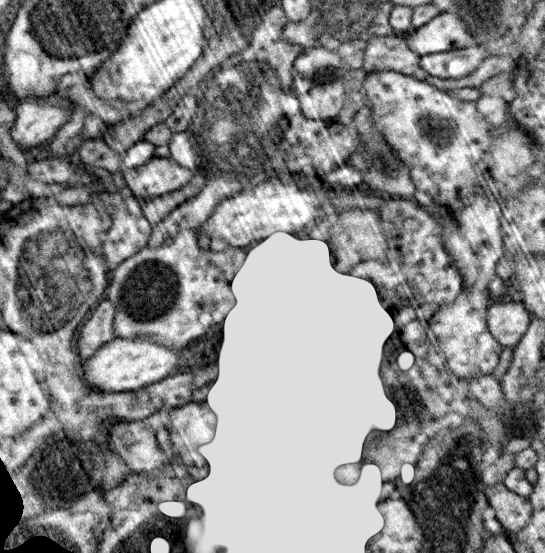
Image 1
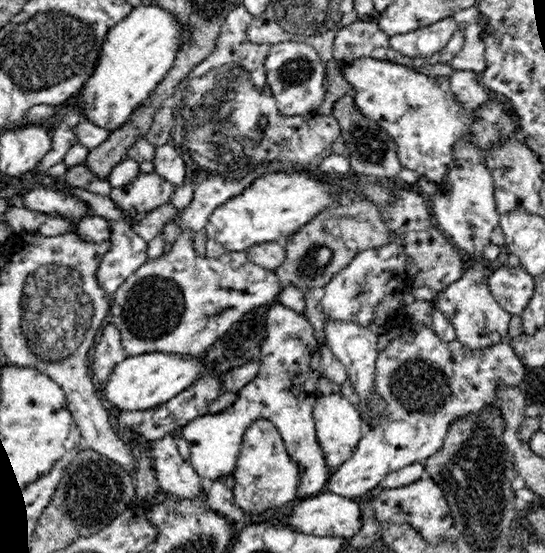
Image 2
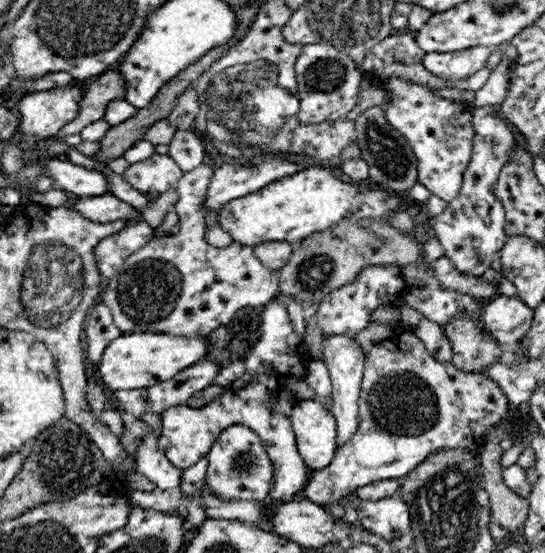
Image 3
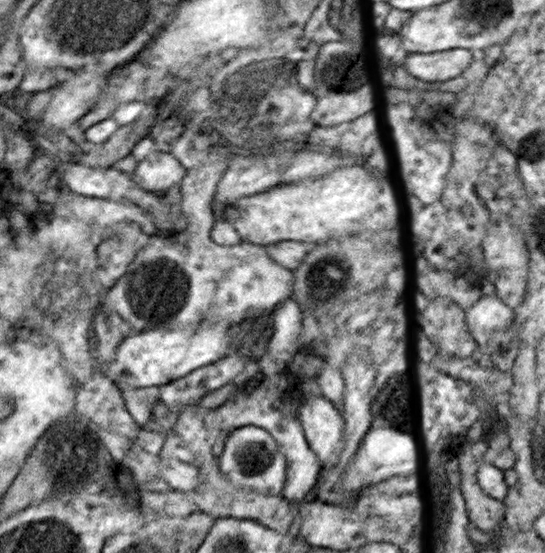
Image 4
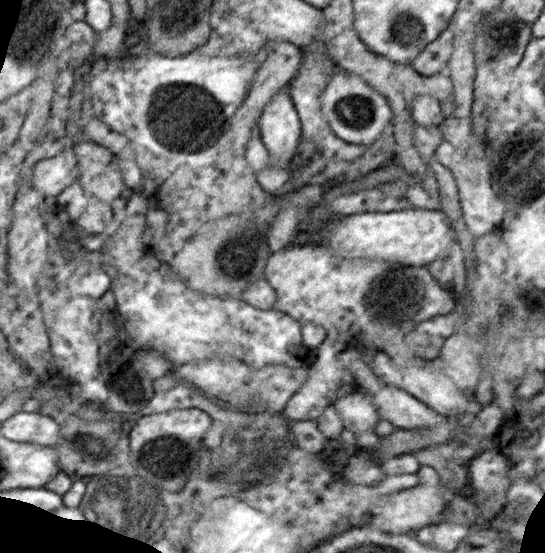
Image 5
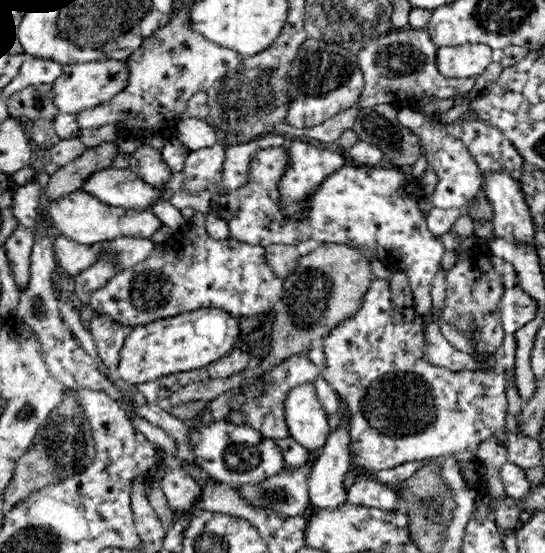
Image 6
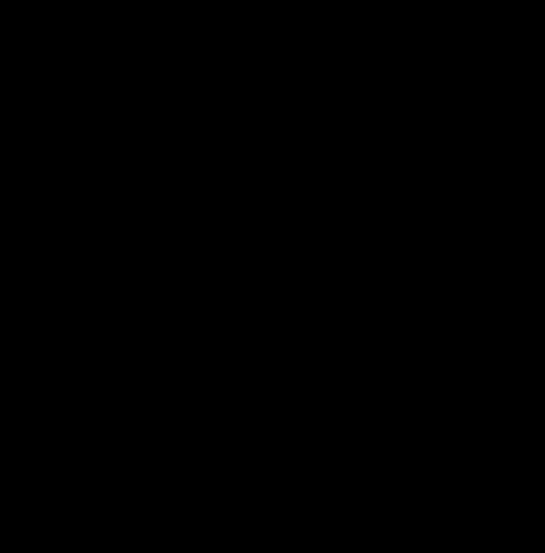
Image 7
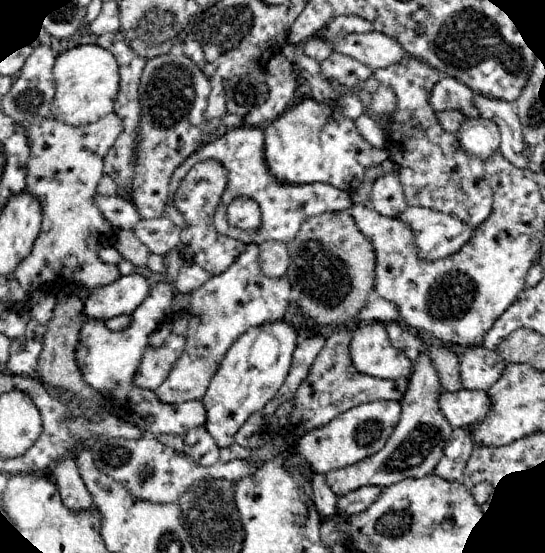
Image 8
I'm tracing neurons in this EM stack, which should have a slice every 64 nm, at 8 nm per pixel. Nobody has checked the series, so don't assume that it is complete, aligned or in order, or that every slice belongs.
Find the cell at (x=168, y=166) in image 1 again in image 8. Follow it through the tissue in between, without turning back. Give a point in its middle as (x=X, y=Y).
(x=66, y=164)

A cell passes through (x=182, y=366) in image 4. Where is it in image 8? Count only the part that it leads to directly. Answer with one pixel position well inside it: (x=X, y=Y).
(x=258, y=363)

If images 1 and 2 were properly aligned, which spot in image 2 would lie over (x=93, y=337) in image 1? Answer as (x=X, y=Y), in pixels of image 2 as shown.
(x=103, y=361)

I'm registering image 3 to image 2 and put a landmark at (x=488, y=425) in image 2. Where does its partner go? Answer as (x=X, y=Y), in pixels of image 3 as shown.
(x=466, y=453)

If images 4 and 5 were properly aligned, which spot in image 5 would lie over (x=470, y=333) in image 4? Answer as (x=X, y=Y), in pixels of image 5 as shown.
(x=78, y=162)

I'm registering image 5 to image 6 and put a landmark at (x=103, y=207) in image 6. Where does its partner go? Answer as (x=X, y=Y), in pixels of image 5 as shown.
(x=415, y=391)

